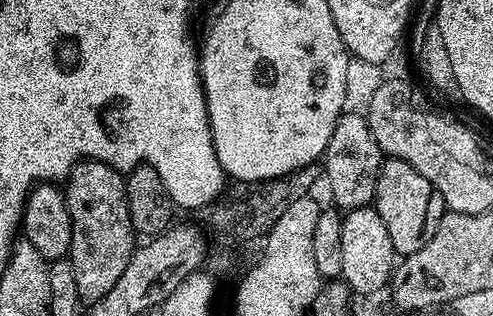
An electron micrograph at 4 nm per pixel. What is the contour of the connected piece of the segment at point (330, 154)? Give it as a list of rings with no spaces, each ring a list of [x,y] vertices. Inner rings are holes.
[[[341,114],[340,120],[336,122],[334,133],[322,156],[323,178],[326,181],[328,179],[328,191],[337,203],[333,204],[344,213],[369,206],[375,200],[382,162],[380,146],[370,133],[367,118],[363,114],[348,114]]]

